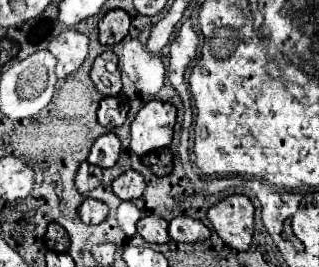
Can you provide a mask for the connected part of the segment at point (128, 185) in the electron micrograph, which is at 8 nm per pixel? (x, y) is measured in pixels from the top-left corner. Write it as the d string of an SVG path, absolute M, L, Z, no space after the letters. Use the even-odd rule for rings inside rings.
M125 171L113 181L113 191L123 201L139 199L145 191L145 179L139 171Z

